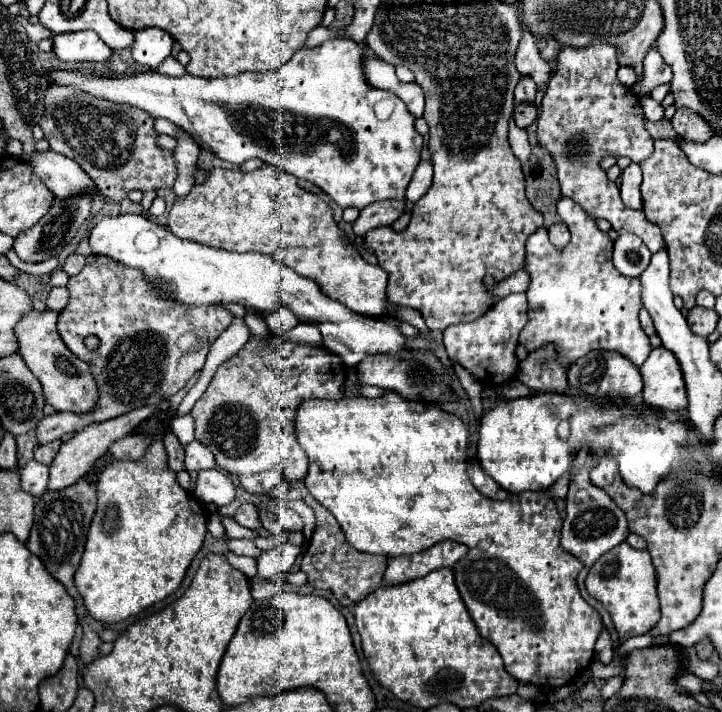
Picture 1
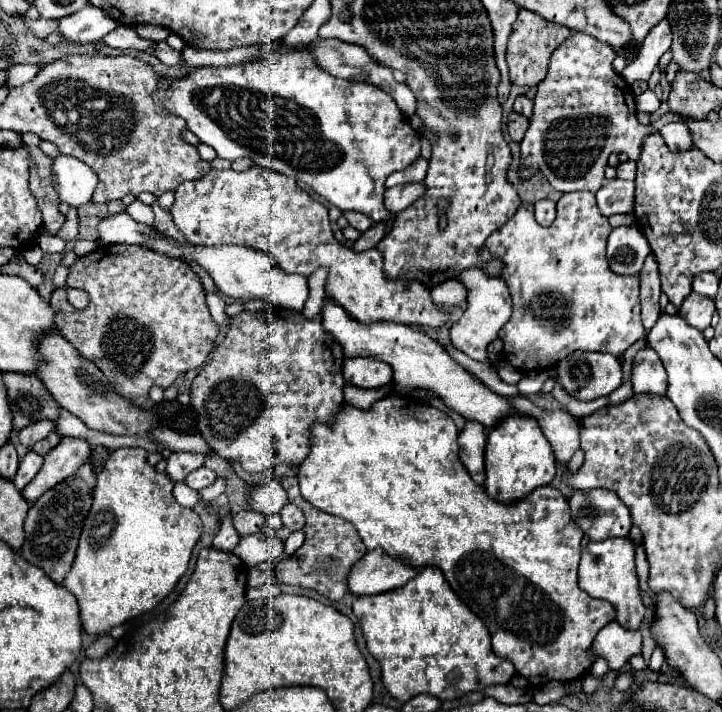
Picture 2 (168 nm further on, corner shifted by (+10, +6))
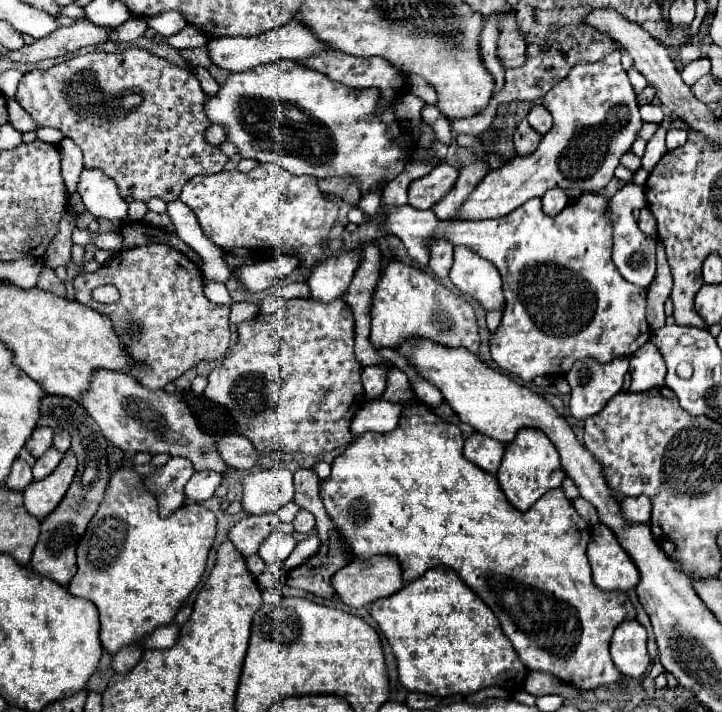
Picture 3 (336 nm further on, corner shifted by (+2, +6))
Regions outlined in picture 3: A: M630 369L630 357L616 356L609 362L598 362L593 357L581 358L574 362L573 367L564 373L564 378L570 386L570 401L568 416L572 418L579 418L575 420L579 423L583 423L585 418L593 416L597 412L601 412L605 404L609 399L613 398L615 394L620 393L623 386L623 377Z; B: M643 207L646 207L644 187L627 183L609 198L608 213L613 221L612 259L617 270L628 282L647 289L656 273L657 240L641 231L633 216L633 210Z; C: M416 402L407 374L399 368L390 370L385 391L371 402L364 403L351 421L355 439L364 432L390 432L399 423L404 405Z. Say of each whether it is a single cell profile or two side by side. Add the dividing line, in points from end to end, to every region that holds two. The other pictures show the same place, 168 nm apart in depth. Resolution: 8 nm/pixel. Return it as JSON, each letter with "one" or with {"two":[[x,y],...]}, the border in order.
{"A":"one","B":"one","C":{"two":[[373,400],[401,401],[404,404]]}}

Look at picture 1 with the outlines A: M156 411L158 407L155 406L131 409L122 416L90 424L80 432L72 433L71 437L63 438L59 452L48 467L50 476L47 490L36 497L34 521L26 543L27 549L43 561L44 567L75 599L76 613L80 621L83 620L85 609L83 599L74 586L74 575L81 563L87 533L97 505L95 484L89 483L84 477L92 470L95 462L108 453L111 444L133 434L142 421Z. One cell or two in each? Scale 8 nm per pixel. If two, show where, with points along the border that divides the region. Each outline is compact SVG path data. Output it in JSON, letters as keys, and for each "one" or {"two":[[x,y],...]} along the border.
{"A":{"two":[[83,477],[81,476],[64,488],[47,490]]}}

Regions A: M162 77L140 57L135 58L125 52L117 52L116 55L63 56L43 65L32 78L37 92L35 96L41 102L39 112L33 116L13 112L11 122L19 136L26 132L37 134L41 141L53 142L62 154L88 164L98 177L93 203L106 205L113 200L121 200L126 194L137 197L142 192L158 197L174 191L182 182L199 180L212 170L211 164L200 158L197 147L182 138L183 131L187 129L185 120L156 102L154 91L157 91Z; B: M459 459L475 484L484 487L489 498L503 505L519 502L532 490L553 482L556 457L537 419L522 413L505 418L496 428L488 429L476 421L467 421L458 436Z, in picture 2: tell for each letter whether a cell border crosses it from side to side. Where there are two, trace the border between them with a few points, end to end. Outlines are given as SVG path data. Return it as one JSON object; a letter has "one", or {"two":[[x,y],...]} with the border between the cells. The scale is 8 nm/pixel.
{"A":"one","B":{"two":[[488,429],[483,460],[483,470],[485,472],[484,486]]}}

